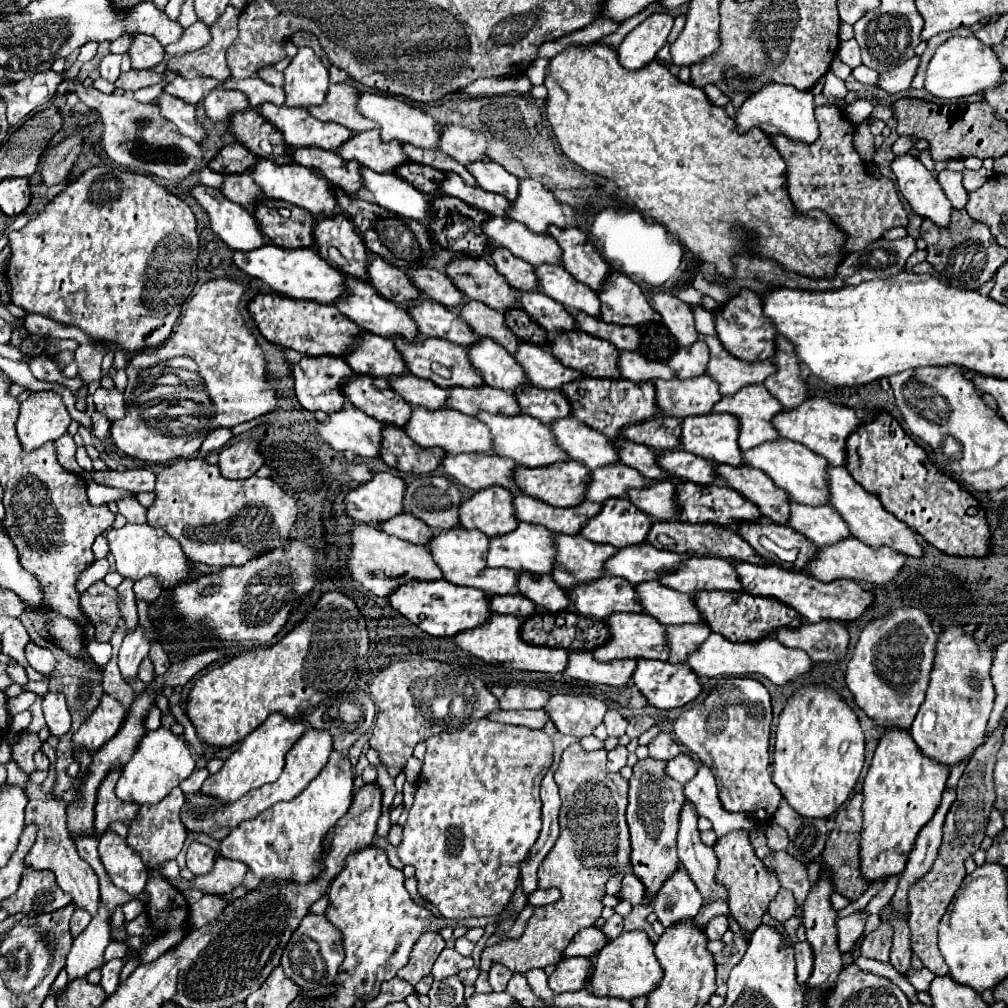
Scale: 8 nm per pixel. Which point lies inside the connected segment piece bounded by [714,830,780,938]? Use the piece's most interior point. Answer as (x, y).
(750, 889)

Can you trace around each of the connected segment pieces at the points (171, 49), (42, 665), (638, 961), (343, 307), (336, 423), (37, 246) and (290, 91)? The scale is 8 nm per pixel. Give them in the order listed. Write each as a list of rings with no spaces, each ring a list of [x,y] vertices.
[[[194,22],[190,28],[184,30],[182,40],[170,44],[165,47],[165,54],[163,61],[152,68],[155,72],[163,73],[165,71],[166,62],[174,57],[174,54],[186,54],[186,52],[194,52],[204,48],[210,42],[210,30],[202,24],[202,22]]]
[[[28,642],[26,648],[24,648],[24,654],[26,654],[26,660],[28,664],[40,672],[40,674],[50,674],[54,670],[54,656],[48,648],[42,648],[42,646],[36,646],[34,642]]]
[[[622,932],[596,954],[590,988],[592,994],[600,998],[610,996],[632,1000],[638,996],[646,996],[656,986],[656,982],[662,980],[662,974],[664,972],[654,956],[654,944],[648,940],[646,932]]]
[[[348,276],[346,284],[348,284],[348,296],[342,296],[336,302],[338,310],[346,318],[352,318],[358,326],[362,326],[366,332],[372,332],[376,336],[384,336],[384,338],[404,336],[404,340],[408,340],[408,342],[414,342],[418,338],[418,326],[416,326],[416,322],[412,322],[410,314],[404,308],[384,300],[368,282],[362,282],[362,280],[356,280],[356,278]]]
[[[348,406],[330,414],[328,424],[318,424],[318,434],[340,452],[354,452],[362,458],[380,456],[382,428],[378,420],[372,420],[362,410]]]
[[[94,166],[94,168],[86,170],[82,176],[78,176],[74,182],[70,182],[60,194],[56,194],[54,200],[50,200],[46,204],[44,212],[40,212],[36,218],[32,218],[24,228],[10,232],[8,238],[10,238],[12,256],[10,256],[10,262],[6,268],[6,280],[10,284],[12,304],[22,306],[28,314],[44,314],[56,322],[82,328],[94,340],[112,340],[112,342],[120,344],[122,348],[126,348],[128,354],[134,354],[142,348],[160,346],[170,336],[170,332],[180,316],[180,308],[186,302],[186,294],[190,294],[194,288],[192,276],[196,276],[196,256],[198,256],[196,218],[184,200],[180,200],[178,196],[168,192],[162,184],[154,182],[146,174],[128,172],[128,170],[112,170],[108,166]]]
[[[300,48],[290,66],[284,70],[286,104],[292,108],[320,106],[328,86],[328,70],[322,60],[310,48]]]

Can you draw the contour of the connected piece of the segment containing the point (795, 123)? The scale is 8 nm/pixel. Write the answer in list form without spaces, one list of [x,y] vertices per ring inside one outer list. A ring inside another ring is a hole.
[[[766,84],[760,92],[756,92],[754,96],[750,96],[744,102],[744,108],[740,108],[740,112],[736,114],[736,124],[740,128],[740,132],[748,132],[750,128],[760,128],[762,132],[766,132],[768,136],[786,136],[794,142],[802,142],[802,144],[812,144],[820,132],[818,132],[818,122],[814,118],[814,96],[812,92],[800,92],[792,86],[786,84]]]

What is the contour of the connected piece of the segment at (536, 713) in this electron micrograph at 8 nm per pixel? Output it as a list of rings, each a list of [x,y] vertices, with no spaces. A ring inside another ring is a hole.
[[[496,710],[486,716],[494,722],[514,724],[514,726],[528,726],[528,728],[542,728],[548,722],[548,714],[544,710],[516,710],[516,712],[504,712]]]

